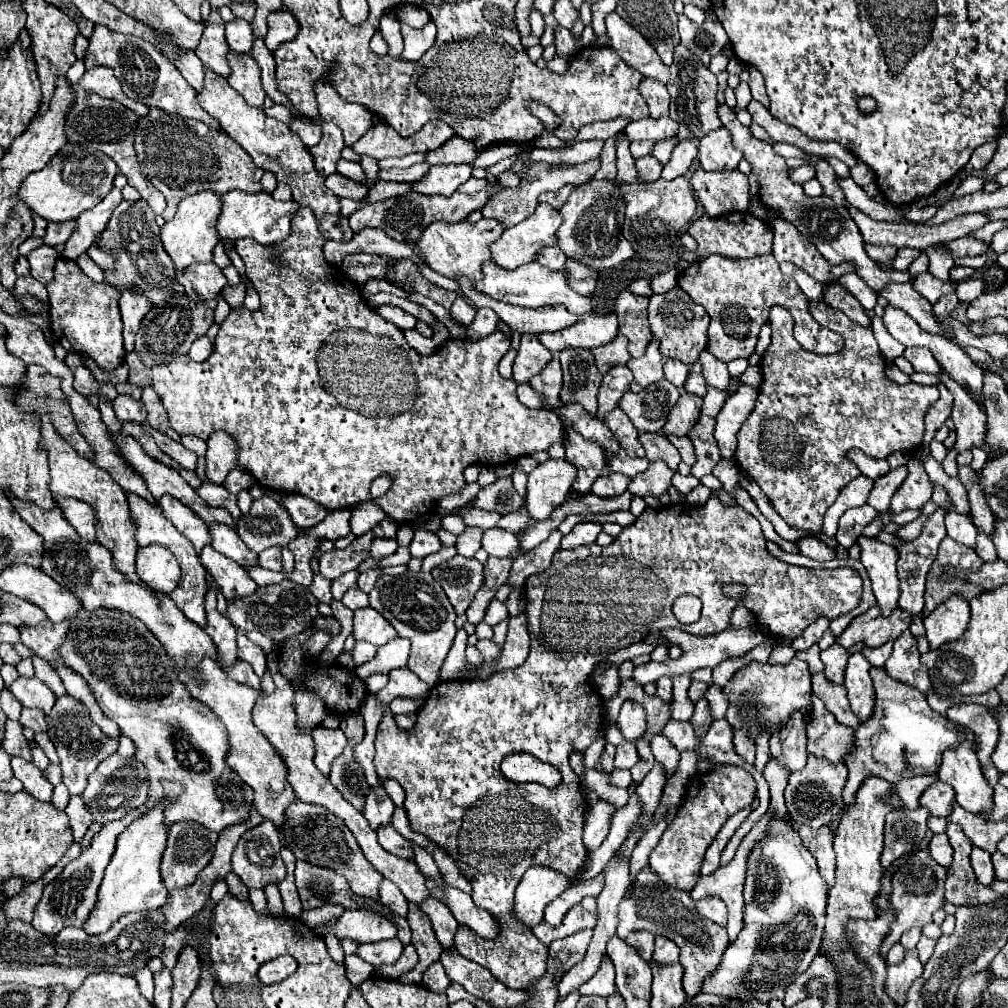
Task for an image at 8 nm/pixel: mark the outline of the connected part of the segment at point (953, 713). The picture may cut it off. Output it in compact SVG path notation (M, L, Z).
M975 702L955 704L947 710L947 718L951 718L957 724L963 724L975 732L977 744L979 744L977 758L983 766L983 776L987 778L989 785L994 787L998 783L999 770L991 762L991 754L998 741L999 726L991 718L989 710L983 704L975 704Z

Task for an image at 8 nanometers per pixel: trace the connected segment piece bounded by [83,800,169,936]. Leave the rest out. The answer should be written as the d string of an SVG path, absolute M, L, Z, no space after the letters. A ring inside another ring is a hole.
M159 800L155 808L139 816L129 824L125 832L119 834L117 838L117 848L115 854L105 870L103 884L99 888L99 898L97 904L83 924L83 930L93 934L107 932L109 926L119 920L119 916L129 914L129 912L147 912L153 908L159 908L167 902L167 888L161 878L161 858L165 852L167 844L167 826L163 818L163 806L165 802Z

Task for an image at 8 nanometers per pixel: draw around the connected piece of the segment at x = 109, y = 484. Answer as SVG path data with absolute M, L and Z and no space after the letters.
M43 414L41 422L43 422L43 440L45 440L45 446L49 450L49 470L51 470L49 490L53 494L71 496L71 498L83 500L89 506L93 506L93 510L97 512L97 520L99 520L97 542L103 544L105 548L109 548L109 552L113 554L113 560L115 560L115 568L119 568L119 572L127 574L129 580L143 584L139 580L139 576L135 574L137 544L135 544L135 538L133 538L133 524L131 524L131 518L129 518L129 506L127 506L125 492L111 478L111 474L107 470L97 468L87 458L79 456L75 452L75 448L71 444L67 444L67 440L63 440L63 436L55 430L49 414Z

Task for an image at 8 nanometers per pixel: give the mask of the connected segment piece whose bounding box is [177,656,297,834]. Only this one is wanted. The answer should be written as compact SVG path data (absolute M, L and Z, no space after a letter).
M207 656L207 660L203 660L203 664L199 666L203 676L205 676L205 684L199 686L193 678L191 672L185 670L177 670L181 682L189 688L191 696L197 698L199 702L203 702L205 706L209 706L219 720L227 726L229 730L229 742L231 742L231 750L227 754L227 764L243 778L245 784L249 784L255 790L255 808L257 812L271 820L275 824L275 830L281 834L283 830L283 822L285 822L285 810L289 808L289 804L293 804L297 800L291 784L287 782L287 768L283 758L279 756L279 752L275 748L271 748L271 742L263 736L263 732L259 732L259 728L253 724L251 718L251 710L255 706L255 700L259 696L257 690L239 684L231 678L225 676L225 672Z

